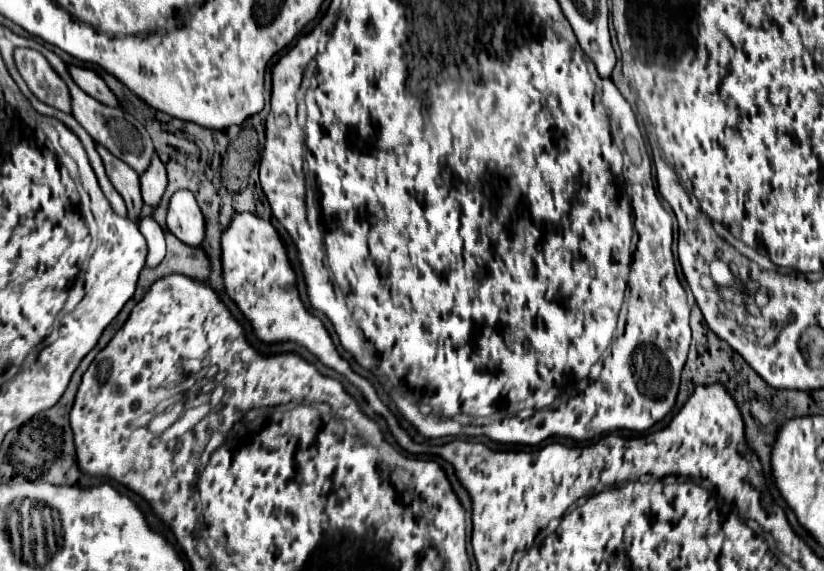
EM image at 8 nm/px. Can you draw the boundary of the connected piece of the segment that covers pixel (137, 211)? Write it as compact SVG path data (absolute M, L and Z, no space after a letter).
M97 146L97 152L101 152L101 158L105 160L105 170L109 172L109 178L117 192L123 196L127 204L127 218L131 222L139 222L141 218L141 208L143 208L143 198L141 198L141 182L137 172L133 172L123 160L117 160L107 148Z

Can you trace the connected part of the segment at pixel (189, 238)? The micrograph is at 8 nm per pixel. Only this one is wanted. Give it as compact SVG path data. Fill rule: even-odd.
M179 190L171 196L167 228L189 246L199 246L205 240L205 216L189 190Z

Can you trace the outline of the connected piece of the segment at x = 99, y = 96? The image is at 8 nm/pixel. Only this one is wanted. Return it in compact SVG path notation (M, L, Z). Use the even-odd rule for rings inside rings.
M69 66L73 80L95 100L99 100L101 104L107 106L115 106L121 108L119 98L109 90L109 86L105 84L105 80L95 72L95 70L87 70L87 68L79 68L79 66Z

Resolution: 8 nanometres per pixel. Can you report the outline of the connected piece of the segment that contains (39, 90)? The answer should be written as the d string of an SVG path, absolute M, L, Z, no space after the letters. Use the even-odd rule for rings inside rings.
M17 48L15 62L17 62L21 76L29 84L31 92L35 92L39 100L63 112L71 112L69 88L61 80L61 76L51 68L51 64L41 52L33 48Z

